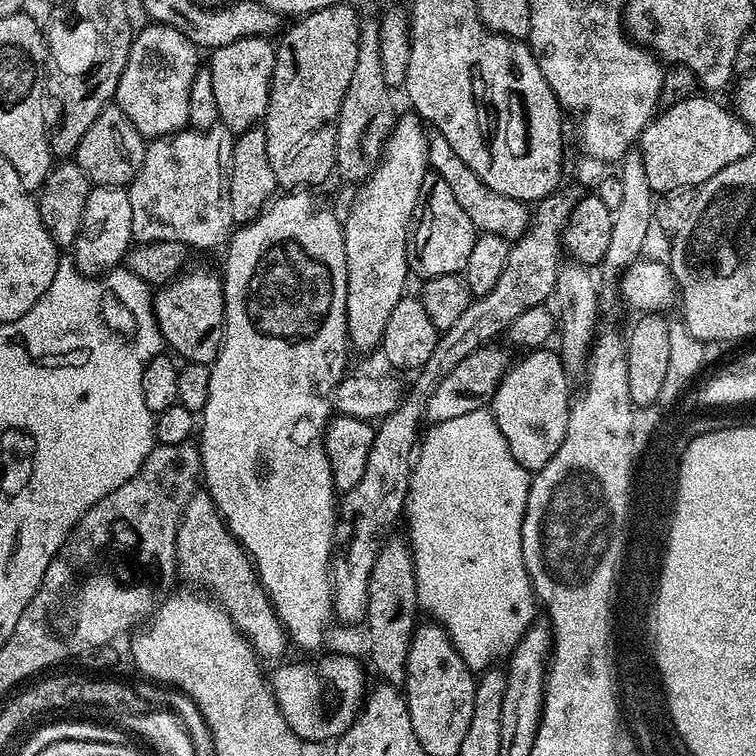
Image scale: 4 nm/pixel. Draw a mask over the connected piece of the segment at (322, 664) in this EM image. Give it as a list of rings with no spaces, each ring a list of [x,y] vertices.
[[[325,654],[317,664],[284,664],[270,672],[270,687],[290,730],[301,741],[332,742],[356,721],[366,695],[364,668],[355,656]]]

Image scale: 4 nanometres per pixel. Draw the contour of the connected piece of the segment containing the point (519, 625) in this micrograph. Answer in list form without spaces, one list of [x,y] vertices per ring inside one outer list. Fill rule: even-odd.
[[[477,406],[473,412],[467,412],[462,414],[462,418],[450,418],[442,422],[441,424],[431,425],[427,429],[428,437],[421,439],[418,444],[418,455],[415,457],[411,473],[408,478],[408,503],[406,505],[406,520],[408,516],[408,534],[406,533],[406,540],[411,547],[412,558],[413,558],[413,569],[416,571],[416,584],[417,584],[417,602],[419,604],[419,611],[421,613],[429,612],[431,619],[435,623],[439,624],[444,629],[444,633],[449,636],[452,640],[452,644],[458,650],[458,654],[462,658],[462,662],[466,662],[466,666],[473,670],[483,670],[493,662],[499,656],[502,658],[507,657],[515,645],[523,638],[524,632],[534,623],[534,617],[532,615],[538,612],[538,602],[532,594],[532,583],[528,577],[528,571],[526,570],[526,562],[522,558],[522,518],[524,517],[524,511],[526,510],[526,498],[528,497],[528,486],[530,483],[530,472],[529,469],[523,468],[514,457],[510,454],[510,446],[506,446],[506,438],[502,438],[502,430],[498,430],[496,420],[493,418],[491,411],[487,407]]]

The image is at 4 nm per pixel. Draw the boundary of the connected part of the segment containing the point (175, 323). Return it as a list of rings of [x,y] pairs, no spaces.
[[[185,267],[155,293],[152,310],[156,314],[156,324],[160,327],[161,338],[169,349],[173,348],[171,351],[181,361],[211,365],[216,359],[220,343],[224,341],[224,285],[217,273],[215,276],[208,268]]]

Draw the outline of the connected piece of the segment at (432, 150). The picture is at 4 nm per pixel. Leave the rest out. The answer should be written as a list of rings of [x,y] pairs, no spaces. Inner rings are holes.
[[[432,130],[427,135],[429,169],[438,173],[449,184],[458,206],[462,206],[462,210],[466,210],[470,222],[474,222],[477,233],[489,232],[495,236],[501,236],[503,240],[509,242],[519,240],[527,231],[530,223],[529,205],[522,200],[506,198],[502,194],[498,194],[498,190],[490,190],[490,186],[483,184],[478,178],[478,174],[474,174],[474,170],[470,166],[466,166],[466,162],[462,162],[462,158],[458,158],[458,154],[454,154],[450,142],[446,142],[446,138],[442,138],[440,132]]]

